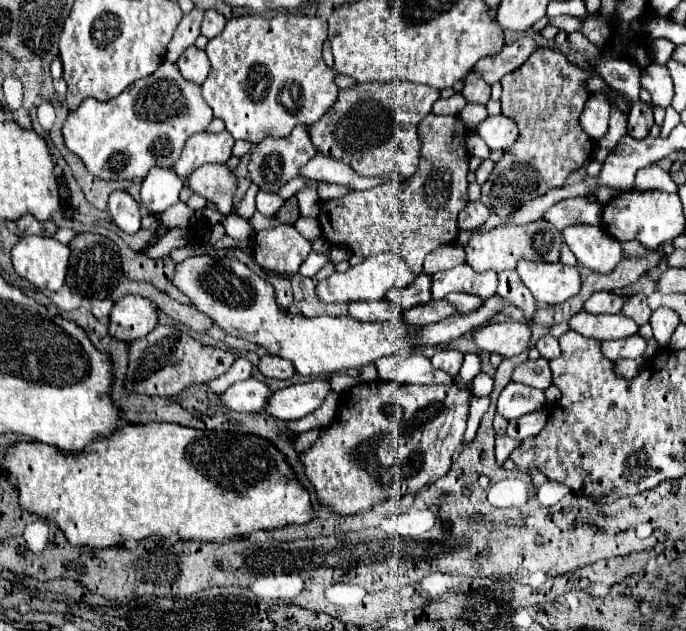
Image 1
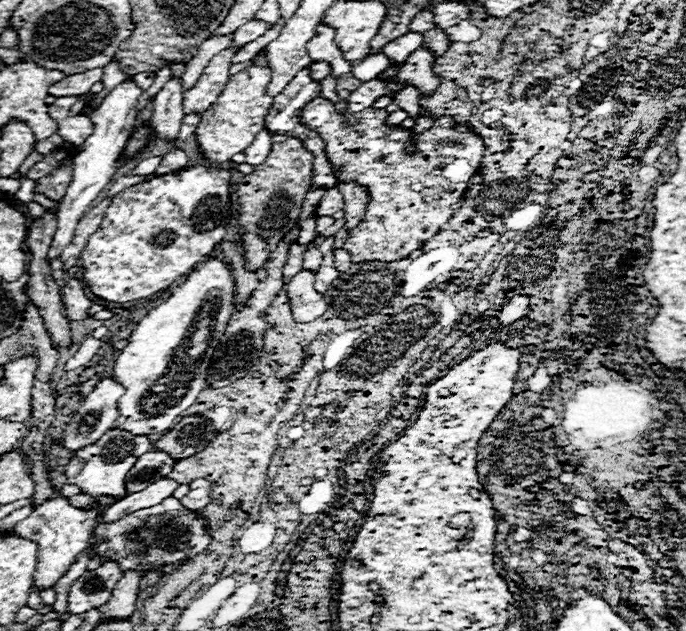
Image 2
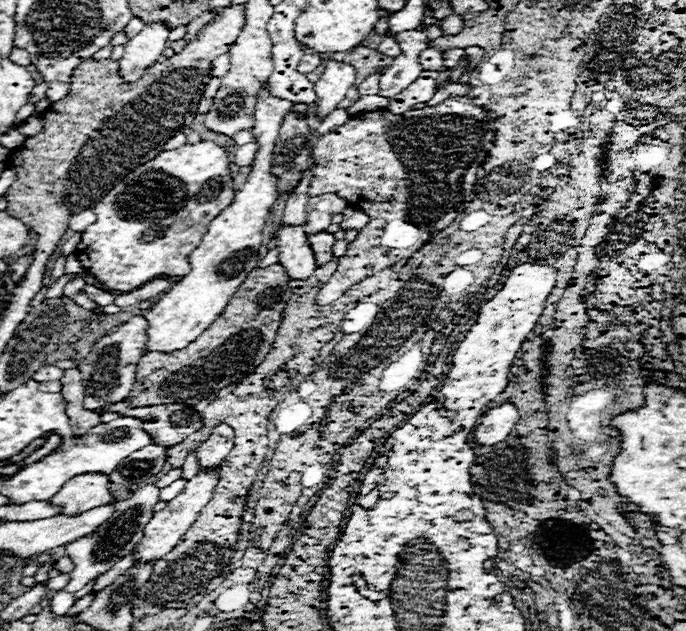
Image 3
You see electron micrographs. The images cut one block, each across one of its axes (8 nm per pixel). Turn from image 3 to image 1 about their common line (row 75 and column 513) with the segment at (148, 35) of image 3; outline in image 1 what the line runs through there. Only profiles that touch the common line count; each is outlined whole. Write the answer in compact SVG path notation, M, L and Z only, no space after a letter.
M488 116L486 120L480 122L476 130L480 130L480 138L488 144L490 150L502 150L502 152L504 148L510 148L518 136L516 122L506 116Z

